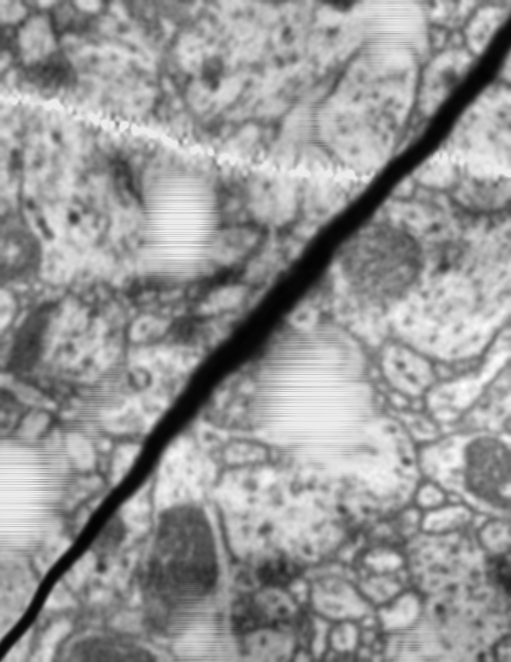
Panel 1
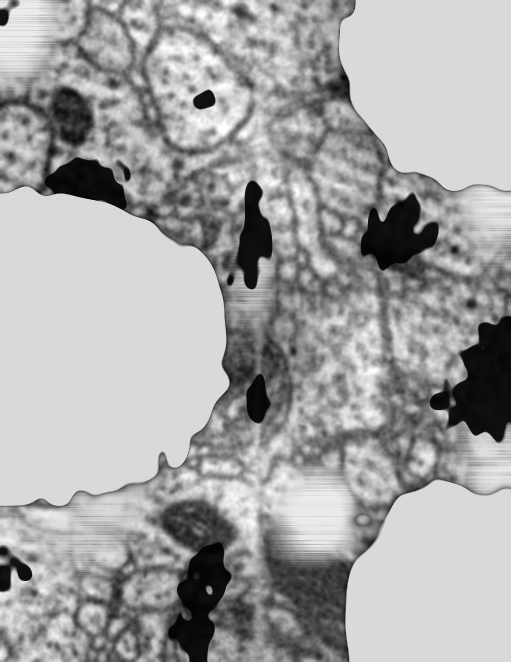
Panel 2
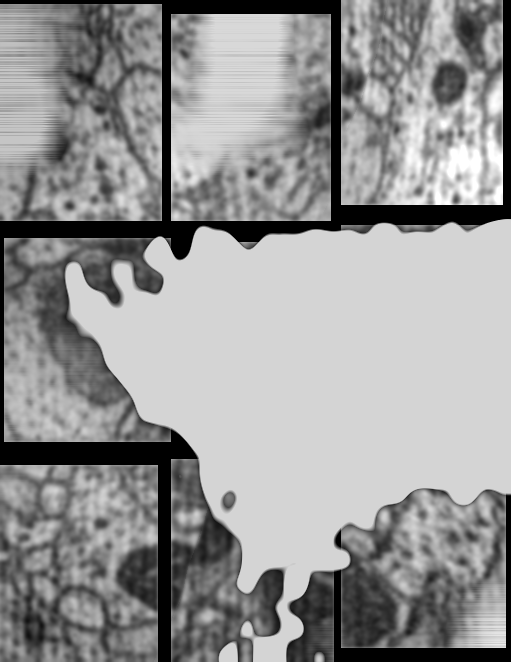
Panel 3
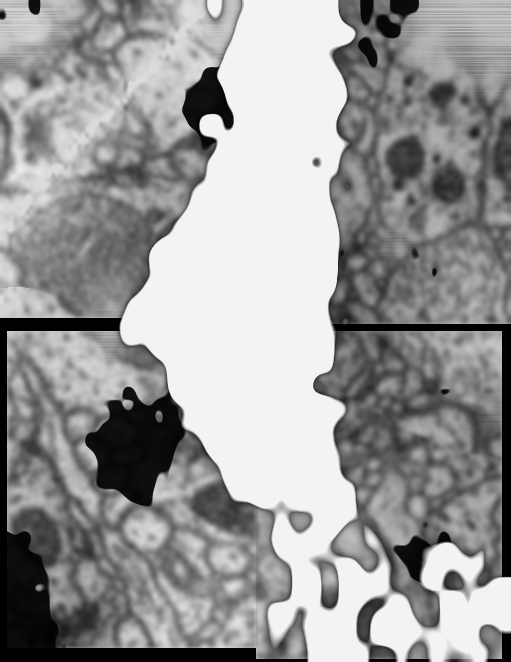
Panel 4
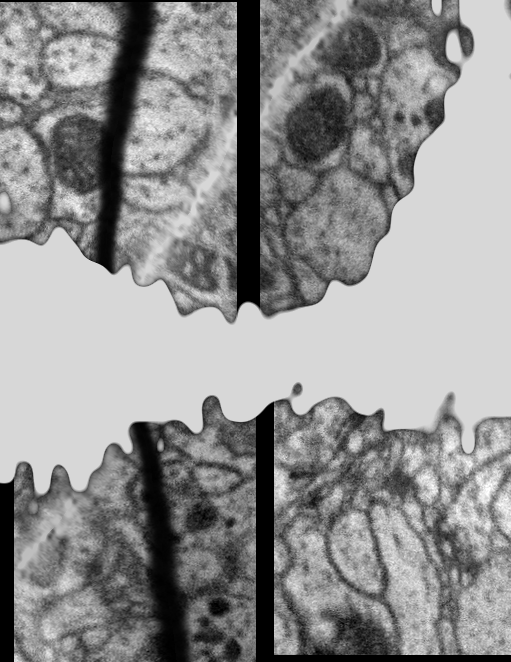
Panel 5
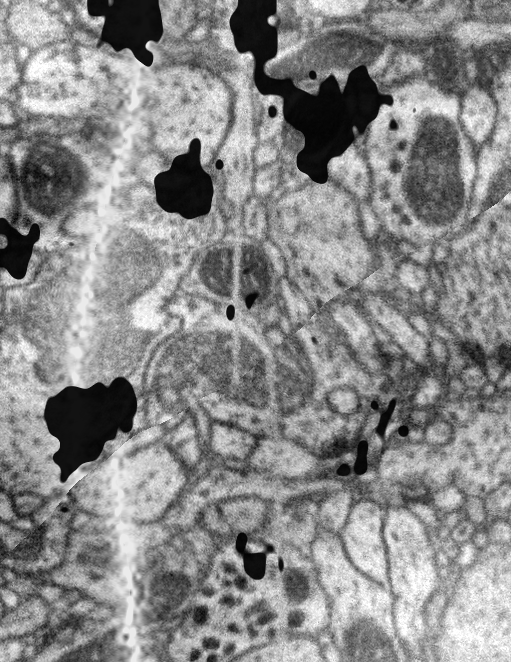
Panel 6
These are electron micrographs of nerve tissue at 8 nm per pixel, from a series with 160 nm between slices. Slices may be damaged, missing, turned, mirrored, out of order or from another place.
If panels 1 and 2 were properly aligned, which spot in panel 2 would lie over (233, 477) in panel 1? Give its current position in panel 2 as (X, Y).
(231, 483)

